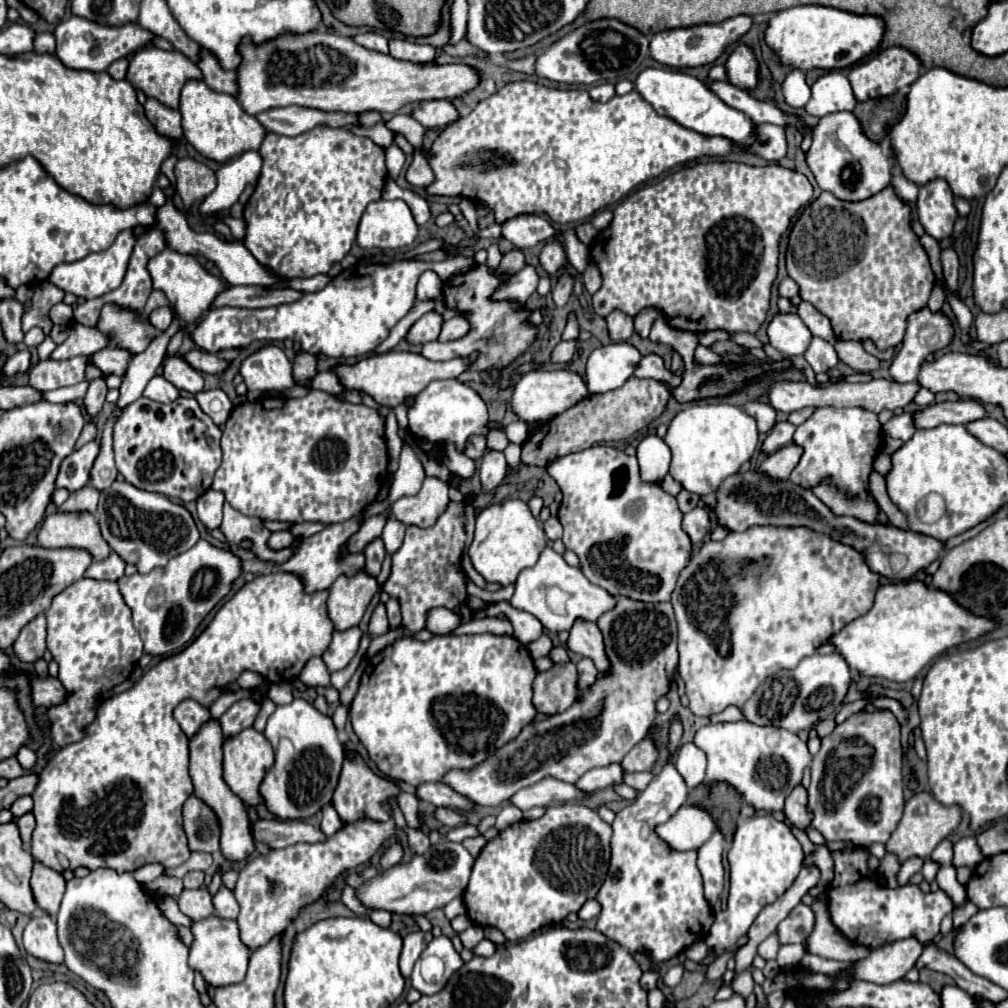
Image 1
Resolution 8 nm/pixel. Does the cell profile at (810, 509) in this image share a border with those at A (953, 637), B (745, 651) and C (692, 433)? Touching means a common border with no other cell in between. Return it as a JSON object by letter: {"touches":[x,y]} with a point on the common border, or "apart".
{"A":{"touches":[905,580]},"B":{"touches":[815,532]},"C":{"touches":[725,478]}}

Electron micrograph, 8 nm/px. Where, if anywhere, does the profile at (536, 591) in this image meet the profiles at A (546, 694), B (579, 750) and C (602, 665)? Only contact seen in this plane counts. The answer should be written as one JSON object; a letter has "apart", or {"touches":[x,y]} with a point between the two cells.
{"A":"apart","B":{"touches":[606,610]},"C":{"touches":[581,620]}}

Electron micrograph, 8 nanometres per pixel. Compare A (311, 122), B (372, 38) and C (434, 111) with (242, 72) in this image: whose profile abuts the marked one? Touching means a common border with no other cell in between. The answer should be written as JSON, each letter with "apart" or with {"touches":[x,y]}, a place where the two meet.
{"A":{"touches":[307,108]},"B":{"touches":[367,48]},"C":{"touches":[430,99]}}

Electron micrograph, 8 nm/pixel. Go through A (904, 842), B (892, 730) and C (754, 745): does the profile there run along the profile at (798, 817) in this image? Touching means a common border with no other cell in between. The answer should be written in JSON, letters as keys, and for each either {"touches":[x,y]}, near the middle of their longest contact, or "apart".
{"A":"apart","B":{"touches":[810,808]},"C":{"touches":[788,795]}}

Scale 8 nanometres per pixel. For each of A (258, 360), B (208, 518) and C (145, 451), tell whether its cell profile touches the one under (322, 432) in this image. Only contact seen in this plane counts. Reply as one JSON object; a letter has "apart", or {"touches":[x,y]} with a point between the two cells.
{"A":{"touches":[255,400]},"B":{"touches":[219,491]},"C":{"touches":[221,458]}}

